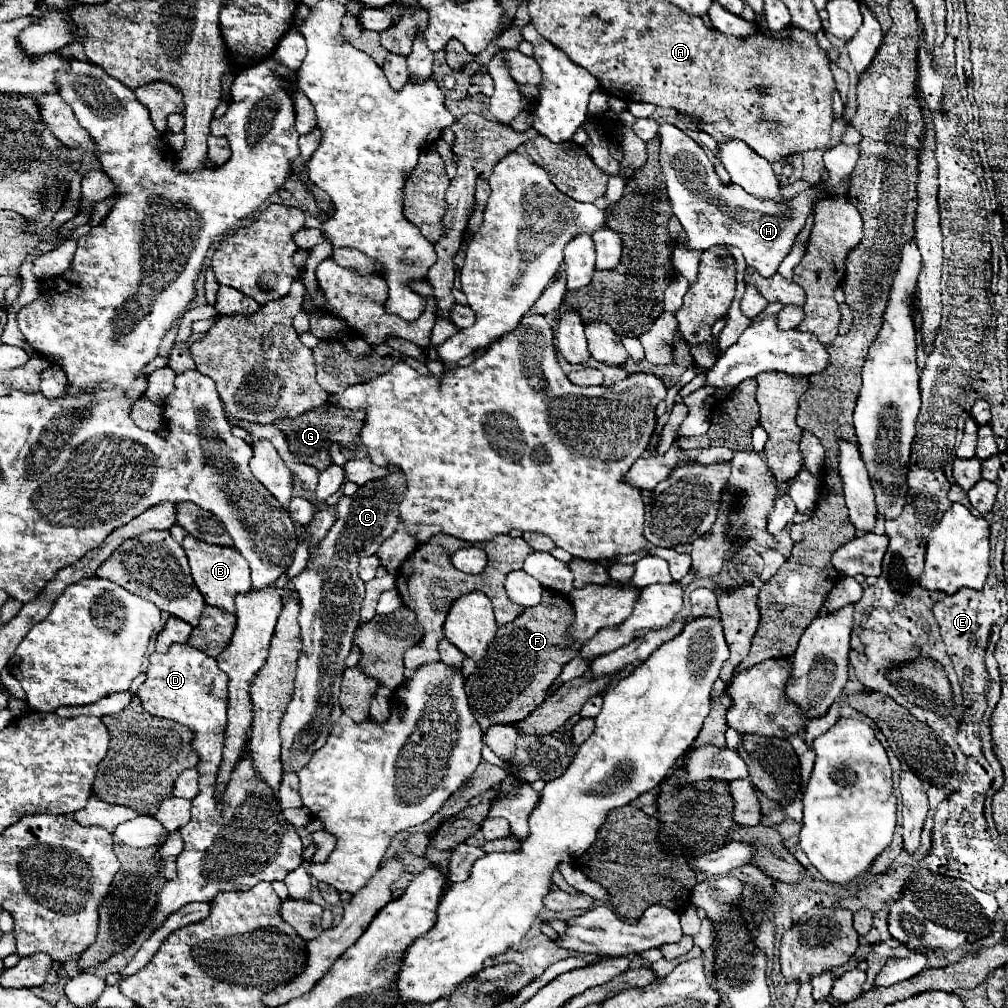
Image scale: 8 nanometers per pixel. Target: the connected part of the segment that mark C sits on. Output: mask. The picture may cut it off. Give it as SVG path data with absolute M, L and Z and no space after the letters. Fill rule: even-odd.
M391 468L391 474L383 480L375 480L371 484L365 484L357 490L355 496L343 496L337 502L337 514L339 520L331 526L325 540L319 544L319 554L309 560L307 568L291 580L293 588L299 594L299 626L301 626L301 638L303 638L303 652L299 658L297 668L297 680L295 680L295 692L293 698L283 712L281 718L281 764L283 772L299 772L309 764L313 752L317 752L333 724L339 720L343 710L339 708L339 688L341 688L341 676L345 672L345 658L349 656L353 634L359 626L359 608L365 598L365 584L357 576L357 566L363 556L371 556L377 552L377 548L397 530L399 524L399 512L397 504L401 502L401 494L405 490L405 482L401 480L401 472L397 468Z

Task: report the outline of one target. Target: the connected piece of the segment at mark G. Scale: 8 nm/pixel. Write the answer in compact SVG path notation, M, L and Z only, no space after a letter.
M327 402L315 410L305 412L299 418L281 418L273 424L283 430L283 434L289 440L289 448L295 456L299 456L303 462L307 462L307 464L315 466L319 472L323 472L333 462L333 458L329 454L329 448L333 444L347 448L347 450L357 448L363 422L365 422L365 410L347 410L347 408L341 408L341 406Z

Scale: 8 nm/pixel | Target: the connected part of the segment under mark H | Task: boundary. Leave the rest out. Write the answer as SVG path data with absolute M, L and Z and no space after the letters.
M661 124L659 142L659 160L665 174L669 202L685 230L685 238L679 240L679 244L699 252L715 244L735 246L741 250L747 266L755 268L763 278L771 278L801 232L809 210L813 208L811 196L815 192L805 190L795 196L791 200L791 216L783 216L783 210L777 204L747 196L747 192L733 182L723 184L705 150L673 124Z

